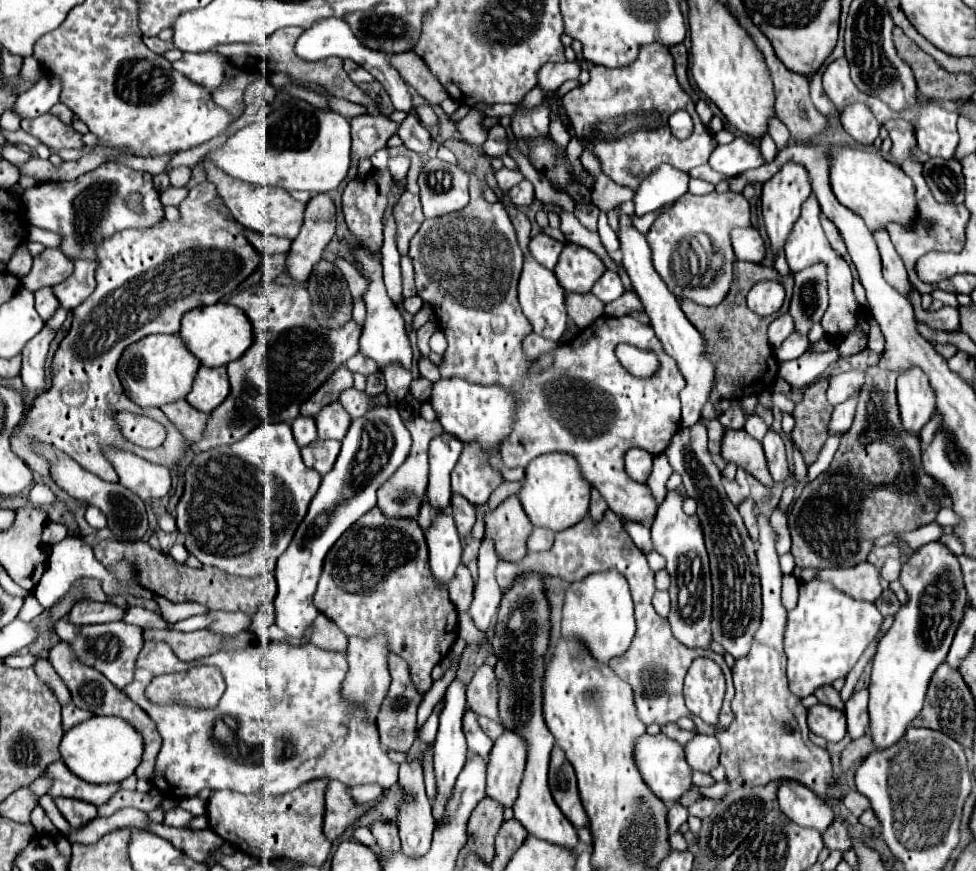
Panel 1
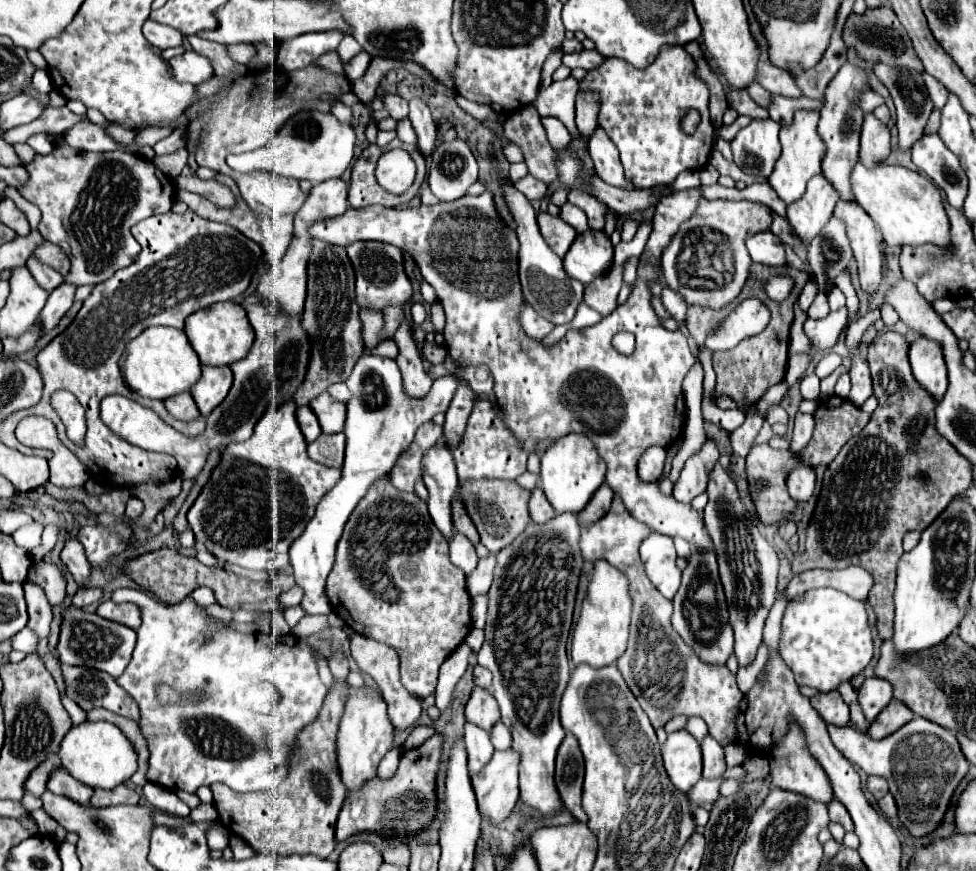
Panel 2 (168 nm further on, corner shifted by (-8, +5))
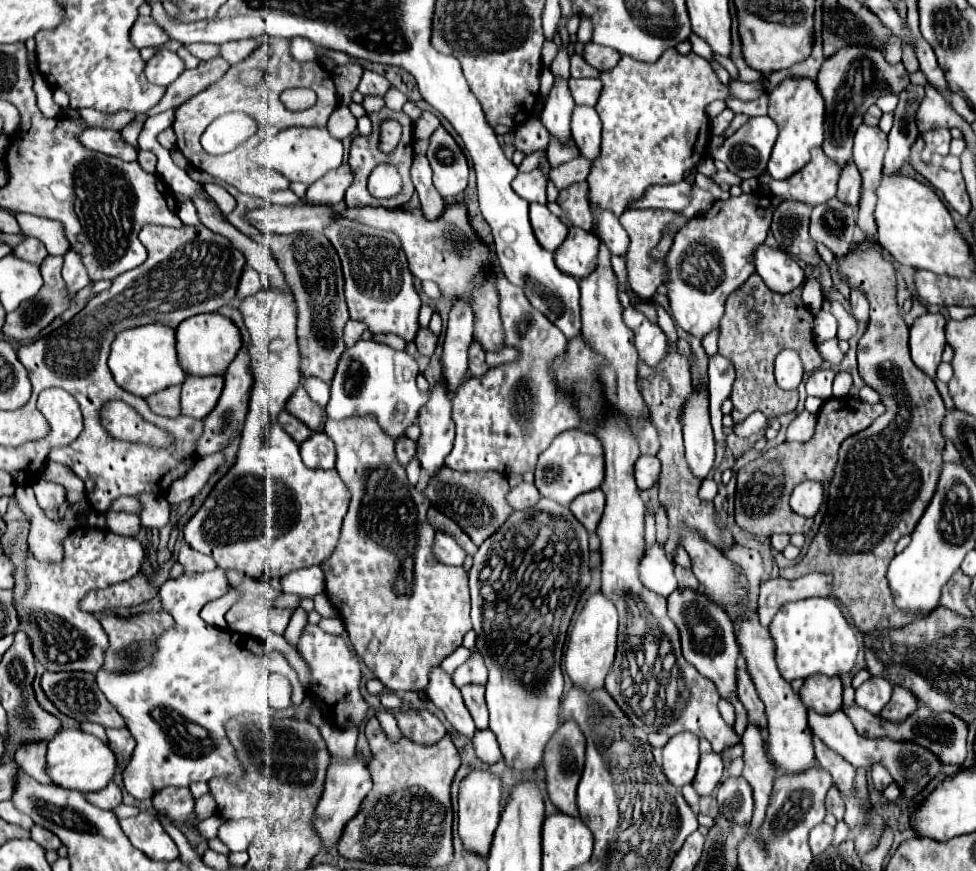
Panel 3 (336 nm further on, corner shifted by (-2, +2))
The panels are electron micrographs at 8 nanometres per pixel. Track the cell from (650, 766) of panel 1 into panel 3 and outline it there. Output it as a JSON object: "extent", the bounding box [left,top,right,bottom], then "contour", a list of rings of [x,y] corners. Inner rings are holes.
{"extent":[662,732,698,788],"contour":[[[680,732],[662,750],[662,770],[670,784],[682,788],[694,780],[698,768],[698,736]]]}

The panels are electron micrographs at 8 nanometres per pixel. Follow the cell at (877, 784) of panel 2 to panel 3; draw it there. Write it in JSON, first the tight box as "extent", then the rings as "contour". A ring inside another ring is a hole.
{"extent":[872,766,892,792],"contour":[[[882,766],[872,768],[872,784],[878,792],[882,792],[886,786],[890,786],[890,782],[892,780],[890,780],[890,774],[886,772],[886,768],[882,768]]]}

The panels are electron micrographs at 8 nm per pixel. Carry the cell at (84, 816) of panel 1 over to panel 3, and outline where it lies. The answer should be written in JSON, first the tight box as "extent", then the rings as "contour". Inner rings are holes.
{"extent":[16,744,52,784],"contour":[[[26,744],[26,748],[16,752],[16,762],[36,782],[52,784],[50,776],[46,774],[46,744]]]}

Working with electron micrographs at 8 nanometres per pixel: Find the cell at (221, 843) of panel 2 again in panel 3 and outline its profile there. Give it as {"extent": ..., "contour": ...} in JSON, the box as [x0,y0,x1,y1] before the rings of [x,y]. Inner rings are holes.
{"extent":[198,816,224,842],"contour":[[[210,816],[210,818],[206,818],[206,820],[202,820],[200,824],[198,824],[198,836],[204,840],[204,842],[208,842],[208,840],[212,840],[212,838],[216,838],[216,834],[218,834],[218,828],[220,828],[220,824],[222,824],[224,820],[220,818],[220,816]]]}

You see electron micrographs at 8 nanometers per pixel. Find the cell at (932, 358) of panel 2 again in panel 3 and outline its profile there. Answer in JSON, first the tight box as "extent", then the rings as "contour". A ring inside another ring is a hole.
{"extent":[910,312,946,378],"contour":[[[926,312],[910,328],[910,354],[912,362],[930,378],[936,378],[938,364],[942,362],[942,350],[946,318],[942,314]]]}

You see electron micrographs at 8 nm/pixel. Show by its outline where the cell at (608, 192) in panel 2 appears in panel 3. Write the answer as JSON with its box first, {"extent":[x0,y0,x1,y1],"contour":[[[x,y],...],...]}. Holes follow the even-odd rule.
{"extent":[630,180,690,212],"contour":[[[686,180],[678,182],[678,184],[668,184],[668,186],[648,186],[642,194],[642,198],[638,198],[636,202],[630,204],[630,208],[658,208],[658,210],[672,210],[672,212],[680,212],[682,208],[686,208],[690,200],[690,184]]]}

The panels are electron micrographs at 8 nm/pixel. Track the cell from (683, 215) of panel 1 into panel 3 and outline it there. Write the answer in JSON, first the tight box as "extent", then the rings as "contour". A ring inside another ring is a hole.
{"extent":[664,194,780,340],"contour":[[[740,194],[738,198],[730,196],[728,200],[714,202],[714,206],[706,214],[692,218],[676,234],[674,246],[670,248],[670,254],[666,256],[666,280],[664,280],[664,286],[666,286],[666,296],[670,300],[672,318],[688,334],[696,336],[698,340],[704,340],[704,336],[708,332],[718,328],[720,318],[724,316],[726,298],[754,274],[752,252],[754,252],[754,248],[758,244],[762,244],[766,240],[766,234],[768,234],[770,222],[772,222],[772,212],[774,212],[772,204],[778,206],[778,202],[780,200],[776,200],[774,196],[772,196],[772,200],[768,196],[756,196],[756,194]]]}

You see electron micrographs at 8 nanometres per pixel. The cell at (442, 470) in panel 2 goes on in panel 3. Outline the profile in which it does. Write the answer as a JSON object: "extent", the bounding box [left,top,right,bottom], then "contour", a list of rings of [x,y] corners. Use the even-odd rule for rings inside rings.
{"extent":[418,382,454,478],"contour":[[[442,382],[434,386],[434,396],[430,404],[418,416],[422,436],[418,440],[418,462],[428,478],[436,476],[444,468],[444,460],[452,450],[454,442],[454,422],[452,422],[452,400],[446,400],[442,392]]]}

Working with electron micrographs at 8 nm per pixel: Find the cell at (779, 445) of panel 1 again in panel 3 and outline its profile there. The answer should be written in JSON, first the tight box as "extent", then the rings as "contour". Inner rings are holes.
{"extent":[790,482,824,518],"contour":[[[800,482],[794,486],[792,494],[790,494],[790,506],[796,514],[802,514],[804,518],[812,518],[822,502],[824,496],[824,488],[820,482]]]}

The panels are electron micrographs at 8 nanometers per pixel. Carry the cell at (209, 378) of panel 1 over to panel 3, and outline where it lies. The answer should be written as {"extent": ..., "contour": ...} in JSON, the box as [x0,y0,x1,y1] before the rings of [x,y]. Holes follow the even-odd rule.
{"extent":[182,376,222,420],"contour":[[[188,376],[182,384],[182,414],[200,420],[206,418],[218,404],[222,388],[222,376]]]}

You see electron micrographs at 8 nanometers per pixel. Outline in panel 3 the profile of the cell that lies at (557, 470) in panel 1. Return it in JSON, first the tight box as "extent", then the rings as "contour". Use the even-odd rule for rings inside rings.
{"extent":[536,428,602,506],"contour":[[[580,428],[566,430],[540,454],[536,466],[536,488],[542,496],[568,506],[576,496],[590,492],[602,484],[602,444],[594,434]]]}

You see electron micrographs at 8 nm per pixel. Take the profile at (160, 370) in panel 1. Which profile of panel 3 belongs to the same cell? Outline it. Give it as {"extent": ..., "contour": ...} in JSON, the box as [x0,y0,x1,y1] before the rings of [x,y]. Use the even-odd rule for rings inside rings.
{"extent":[108,324,186,398],"contour":[[[148,324],[148,326],[138,326],[138,328],[120,332],[114,340],[114,346],[108,358],[108,368],[120,388],[140,398],[148,398],[150,394],[182,384],[186,378],[186,372],[178,364],[176,332],[160,324]]]}

